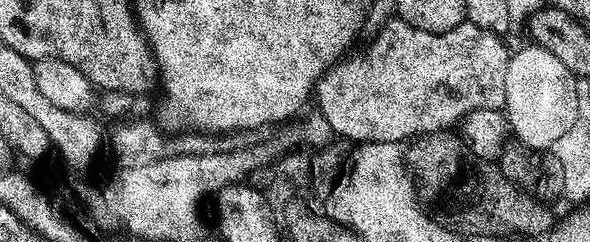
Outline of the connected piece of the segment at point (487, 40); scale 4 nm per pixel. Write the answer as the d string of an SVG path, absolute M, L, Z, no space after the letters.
M395 16L375 36L368 54L354 59L351 56L345 57L332 66L336 72L356 72L356 100L364 100L364 104L356 104L356 108L364 112L368 104L376 104L376 136L380 136L380 132L388 132L394 141L407 141L421 130L441 133L474 110L501 111L505 107L506 72L510 54L497 35L482 31L467 20L450 31L418 30Z

